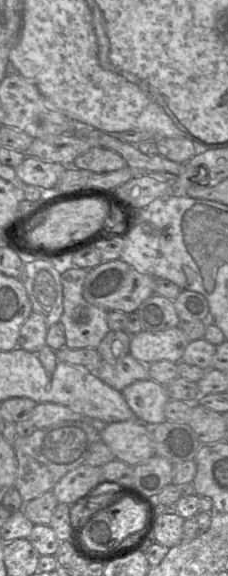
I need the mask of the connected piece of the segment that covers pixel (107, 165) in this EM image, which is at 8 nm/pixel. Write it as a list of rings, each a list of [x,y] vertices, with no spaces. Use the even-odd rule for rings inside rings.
[[[94,146],[79,155],[72,166],[96,173],[107,173],[123,169],[127,164],[117,152],[101,146]]]

